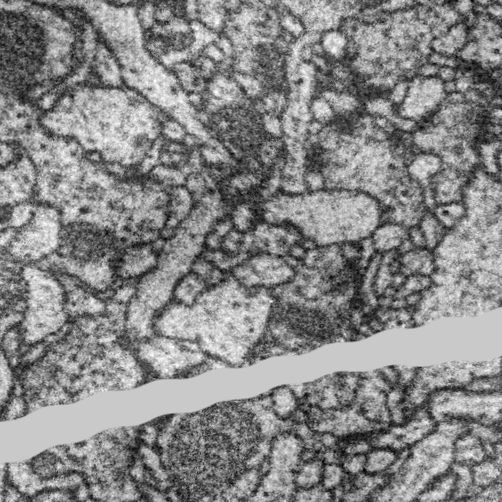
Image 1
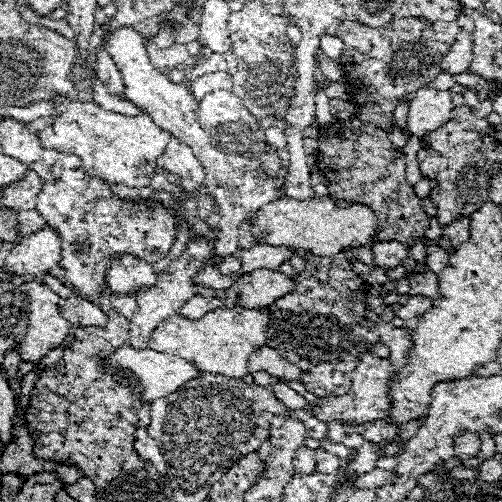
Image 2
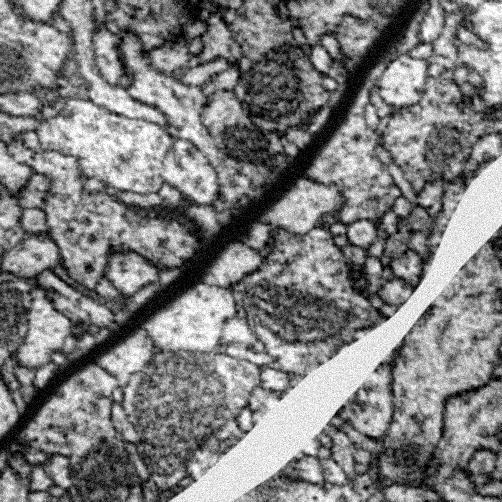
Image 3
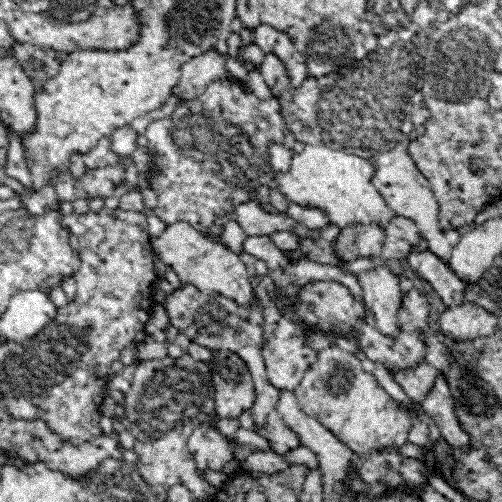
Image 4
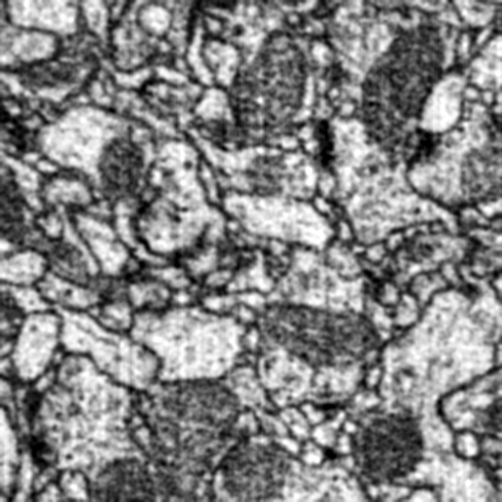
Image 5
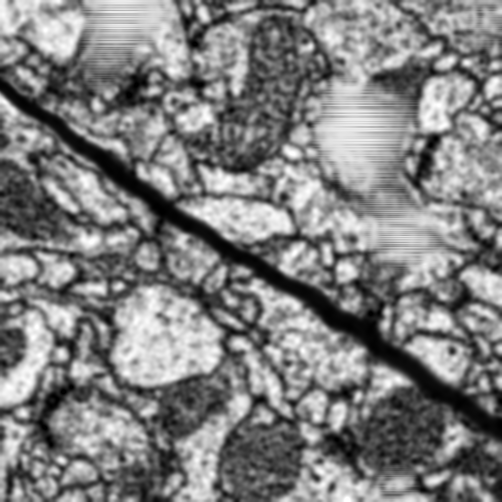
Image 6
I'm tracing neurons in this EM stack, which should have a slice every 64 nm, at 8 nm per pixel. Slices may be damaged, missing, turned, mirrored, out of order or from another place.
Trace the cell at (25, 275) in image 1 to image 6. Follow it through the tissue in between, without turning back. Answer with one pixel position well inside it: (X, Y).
(17, 349)

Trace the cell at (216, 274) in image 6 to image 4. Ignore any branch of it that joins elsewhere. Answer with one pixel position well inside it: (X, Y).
(288, 240)

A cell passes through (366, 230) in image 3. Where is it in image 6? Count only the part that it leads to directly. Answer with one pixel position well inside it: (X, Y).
(347, 270)

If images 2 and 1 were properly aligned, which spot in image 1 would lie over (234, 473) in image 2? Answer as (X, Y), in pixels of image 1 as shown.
(237, 486)

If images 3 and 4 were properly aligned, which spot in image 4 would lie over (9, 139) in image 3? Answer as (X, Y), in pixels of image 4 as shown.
(436, 440)

